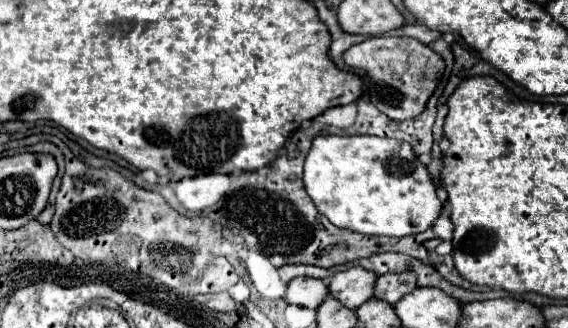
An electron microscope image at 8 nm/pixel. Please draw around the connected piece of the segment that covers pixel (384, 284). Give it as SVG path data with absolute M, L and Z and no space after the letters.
M411 272L383 274L375 282L375 298L395 304L395 302L399 302L399 298L413 292L415 288L417 288L417 276Z

